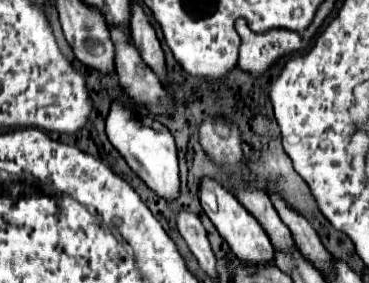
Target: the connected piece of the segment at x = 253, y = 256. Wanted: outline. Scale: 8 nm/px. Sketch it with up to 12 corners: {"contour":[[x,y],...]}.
{"contour":[[214,177],[200,179],[204,213],[232,253],[270,263],[262,225]]}

